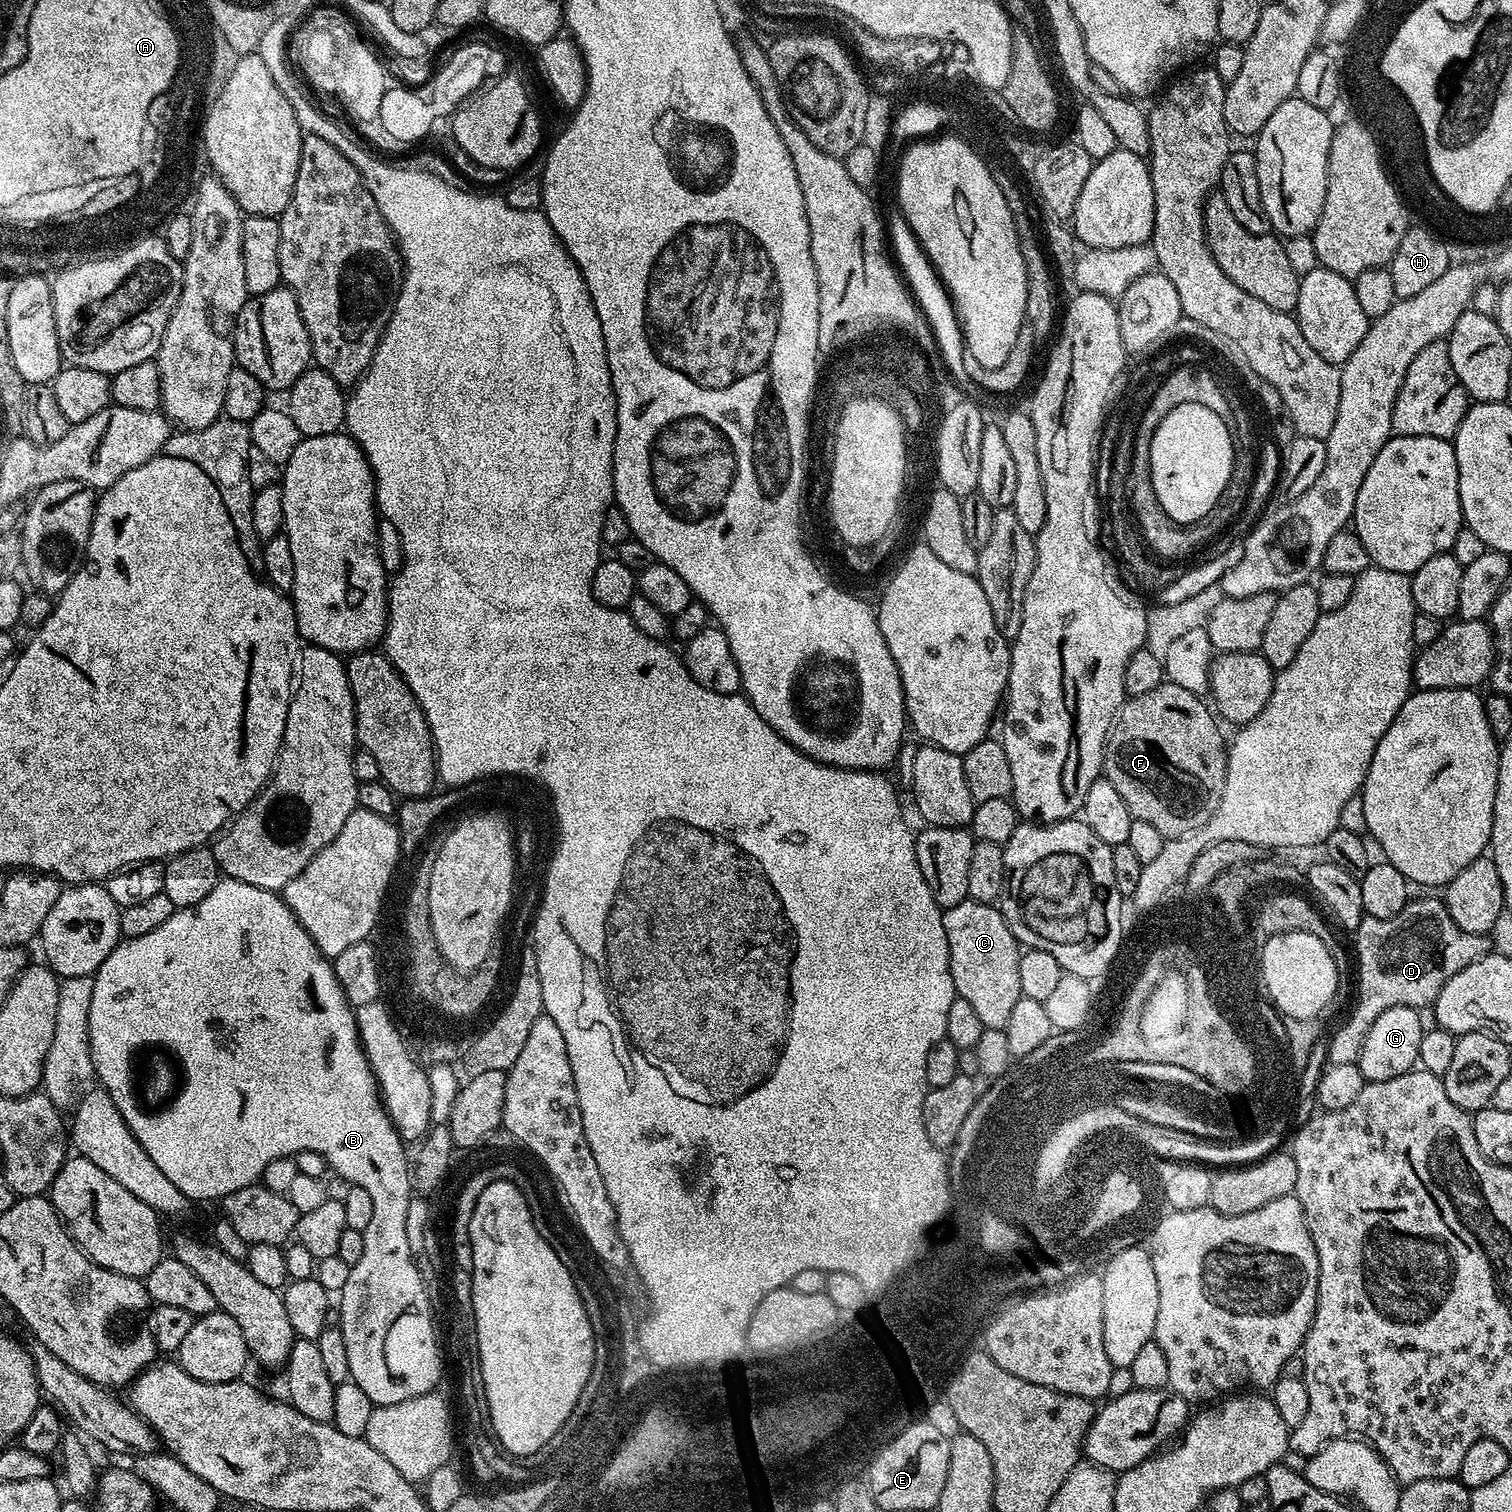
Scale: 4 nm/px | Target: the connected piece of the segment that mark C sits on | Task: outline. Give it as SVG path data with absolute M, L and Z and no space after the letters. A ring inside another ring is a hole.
M966 899L958 906L943 909L946 926L946 942L950 950L950 974L954 978L957 996L970 1002L974 1014L978 1014L978 1022L986 1028L1004 1028L1010 1022L1010 1014L1014 1005L1021 998L1018 986L1018 962L1022 951L1021 945L1014 938L1010 926L1004 920L999 907L983 904L977 900Z

